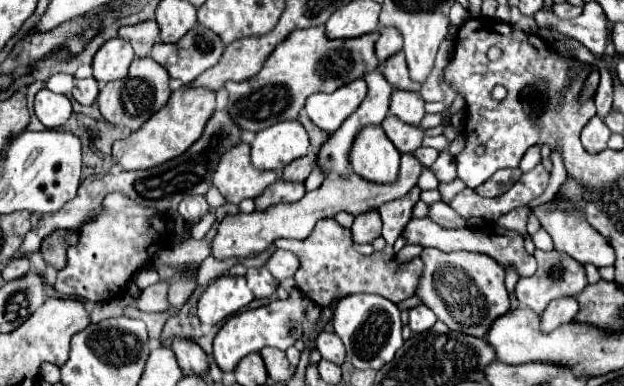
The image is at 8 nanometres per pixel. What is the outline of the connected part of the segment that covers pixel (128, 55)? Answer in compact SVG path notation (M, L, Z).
M113 38L105 42L99 52L93 58L93 78L99 82L111 82L121 80L127 76L129 66L133 62L133 50L129 42L123 42L121 38Z

